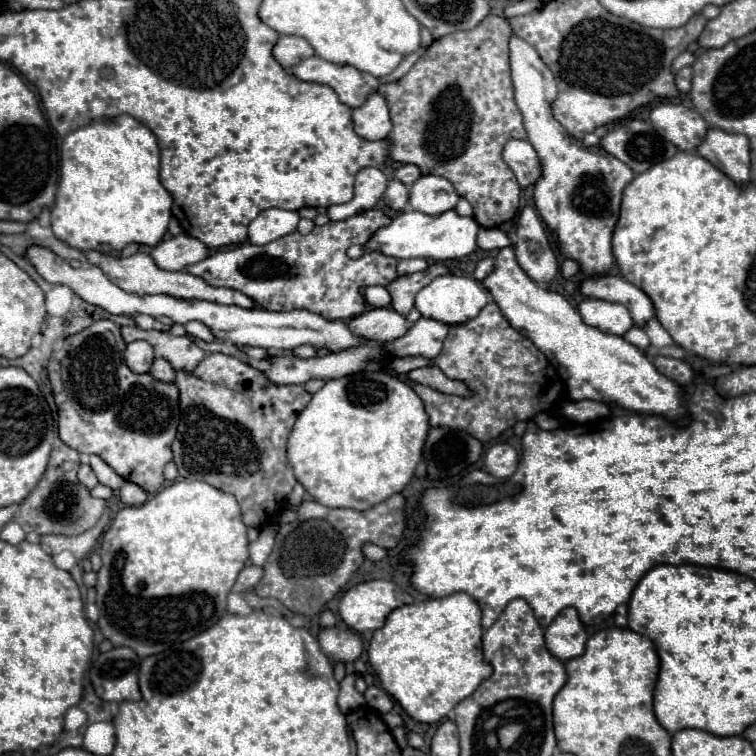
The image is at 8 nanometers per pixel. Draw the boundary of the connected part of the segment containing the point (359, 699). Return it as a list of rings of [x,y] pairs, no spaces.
[[[346,676],[346,678],[340,682],[338,706],[340,706],[340,710],[342,710],[344,714],[348,714],[348,712],[352,712],[352,710],[356,710],[356,708],[360,708],[360,706],[366,704],[366,702],[364,702],[364,696],[362,696],[360,692],[356,692],[356,688],[354,688],[354,680],[356,680],[356,676]]]

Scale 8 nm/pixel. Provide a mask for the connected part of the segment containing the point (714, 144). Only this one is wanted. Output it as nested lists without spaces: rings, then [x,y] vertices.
[[[708,128],[708,134],[704,142],[700,142],[696,152],[736,184],[744,186],[750,182],[748,138],[740,134],[728,134],[720,128]]]

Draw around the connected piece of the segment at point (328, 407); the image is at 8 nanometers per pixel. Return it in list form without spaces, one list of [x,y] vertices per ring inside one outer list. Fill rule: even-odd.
[[[362,370],[344,378],[328,380],[308,406],[298,414],[288,438],[288,462],[306,492],[328,508],[368,510],[374,504],[404,490],[422,458],[430,424],[424,402],[400,378],[382,370]]]

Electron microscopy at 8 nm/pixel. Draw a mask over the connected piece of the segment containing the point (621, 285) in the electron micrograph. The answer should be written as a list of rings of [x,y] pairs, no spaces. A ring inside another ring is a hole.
[[[608,274],[608,276],[588,278],[586,282],[582,282],[582,294],[592,298],[602,298],[608,302],[620,302],[630,310],[634,324],[640,328],[656,316],[652,300],[622,276]]]

